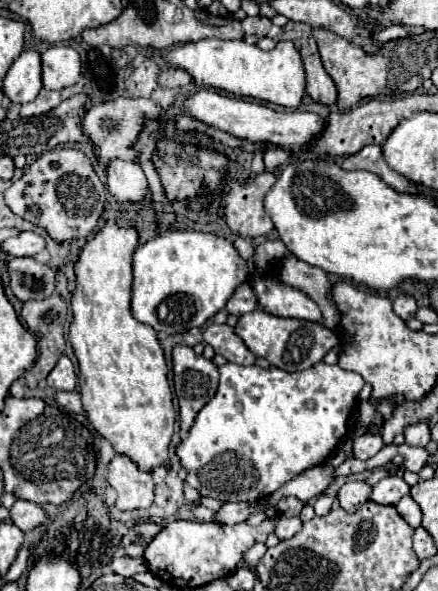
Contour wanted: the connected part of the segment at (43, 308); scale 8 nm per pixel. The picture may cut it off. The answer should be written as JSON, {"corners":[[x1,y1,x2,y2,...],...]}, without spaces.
{"corners":[[53,294,49,298,43,300,31,300,31,302,23,302,21,308,21,318,25,328,37,336,37,346,39,346,39,358,33,364,33,368,25,374,25,382,27,386,33,390,39,386,39,382,43,382,47,378,47,374,55,368,57,360,61,358,63,350,65,350,65,322,67,322,67,304,63,300,61,294]]}

